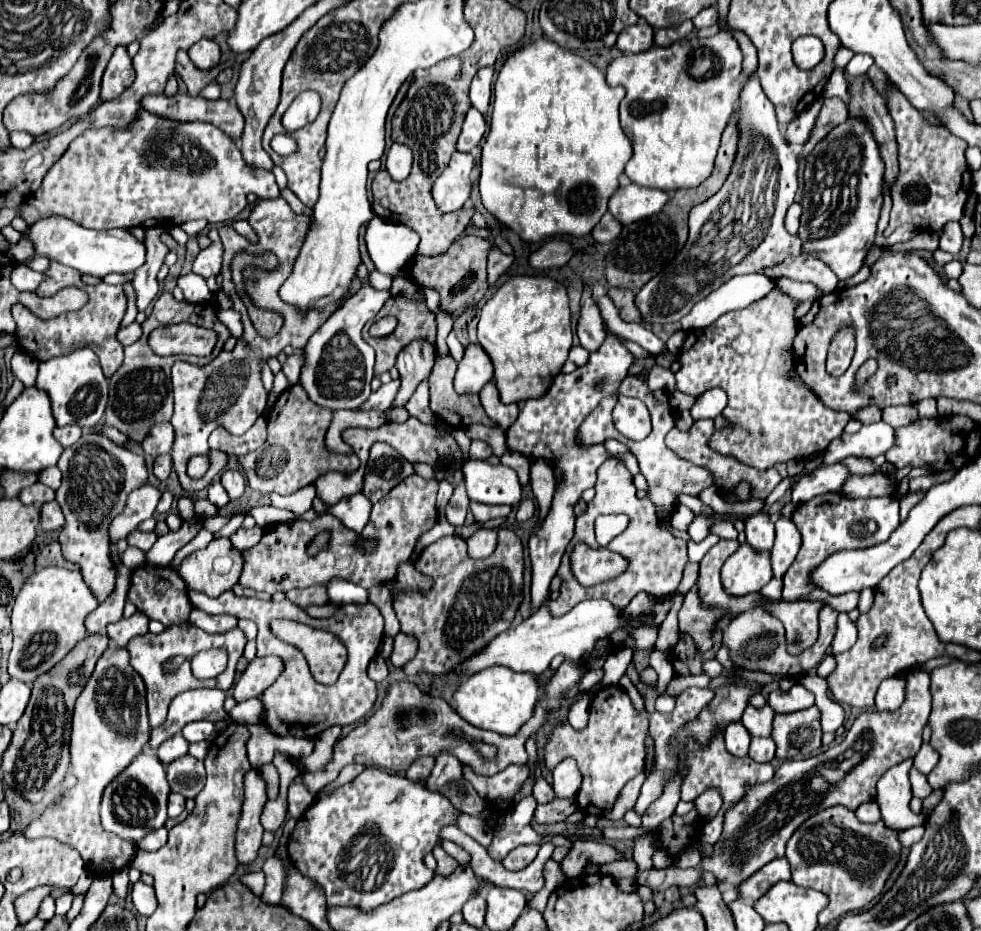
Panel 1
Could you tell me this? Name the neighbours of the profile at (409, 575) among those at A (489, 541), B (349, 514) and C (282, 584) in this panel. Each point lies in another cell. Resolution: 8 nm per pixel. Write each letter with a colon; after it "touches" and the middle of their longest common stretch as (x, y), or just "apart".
A: apart
B: apart
C: touches (397, 566)

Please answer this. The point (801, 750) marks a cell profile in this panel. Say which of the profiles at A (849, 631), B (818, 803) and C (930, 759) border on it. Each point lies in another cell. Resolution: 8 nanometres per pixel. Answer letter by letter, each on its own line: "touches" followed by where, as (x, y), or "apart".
A: apart
B: touches (804, 757)
C: apart

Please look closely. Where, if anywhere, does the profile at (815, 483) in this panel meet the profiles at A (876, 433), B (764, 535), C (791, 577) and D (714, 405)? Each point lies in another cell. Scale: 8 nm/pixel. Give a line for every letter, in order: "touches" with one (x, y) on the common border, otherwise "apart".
A: touches (831, 464)
B: apart
C: touches (816, 496)
D: apart

